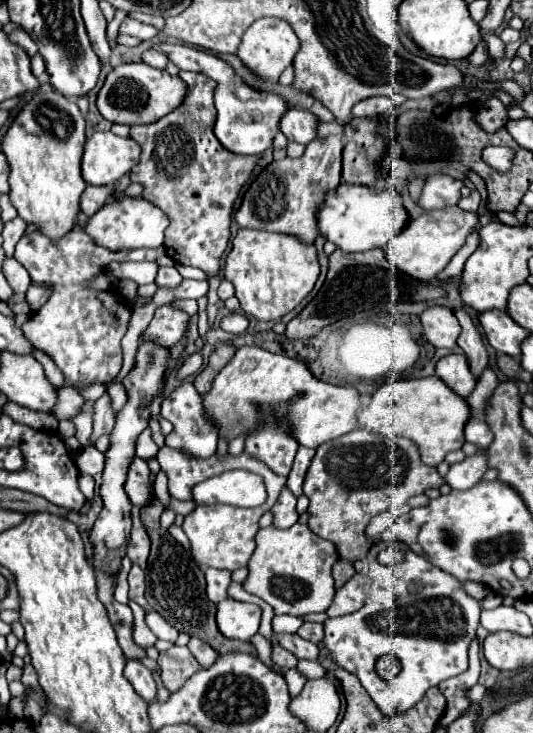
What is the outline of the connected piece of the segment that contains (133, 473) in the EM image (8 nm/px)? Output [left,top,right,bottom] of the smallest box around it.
[125,457,155,507]

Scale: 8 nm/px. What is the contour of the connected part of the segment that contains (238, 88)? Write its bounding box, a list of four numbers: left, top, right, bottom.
[155,43,293,155]

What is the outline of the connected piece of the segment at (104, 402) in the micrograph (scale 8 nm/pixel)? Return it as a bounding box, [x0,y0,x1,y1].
[91,393,115,441]

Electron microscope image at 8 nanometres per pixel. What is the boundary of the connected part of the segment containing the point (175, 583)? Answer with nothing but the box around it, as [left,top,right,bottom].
[141,499,253,653]

